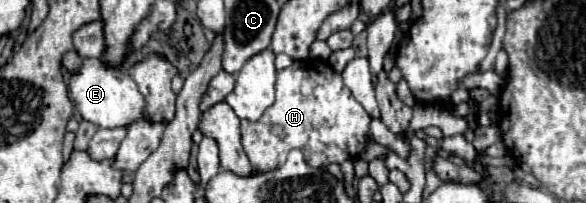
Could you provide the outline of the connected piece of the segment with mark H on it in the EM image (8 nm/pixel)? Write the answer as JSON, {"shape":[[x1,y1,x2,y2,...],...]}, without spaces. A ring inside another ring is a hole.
{"shape":[[306,59,278,71,276,103,258,121,242,119,240,133,252,167,266,173,280,167,292,149,300,149,310,167,326,167,360,157,368,143,368,125,370,115,352,97,342,77,326,61]]}

